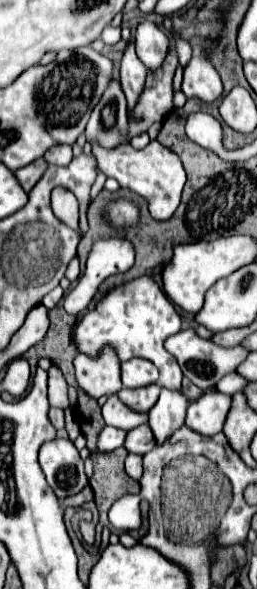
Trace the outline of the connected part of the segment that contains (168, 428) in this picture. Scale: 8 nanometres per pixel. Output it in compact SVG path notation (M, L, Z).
M162 389L160 399L156 401L156 405L148 411L148 425L158 441L158 445L172 435L178 427L184 425L184 417L186 417L186 407L188 407L188 399L182 391L170 391L170 389Z

